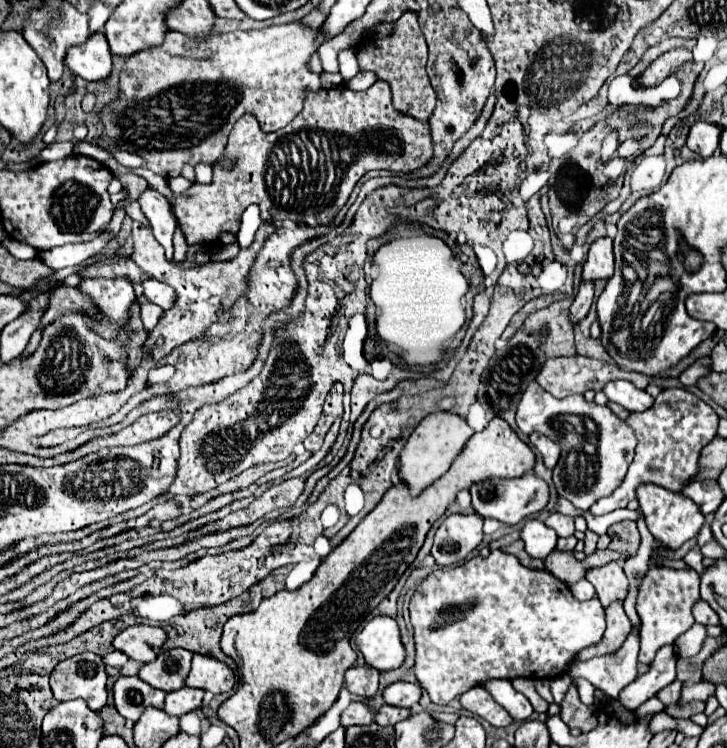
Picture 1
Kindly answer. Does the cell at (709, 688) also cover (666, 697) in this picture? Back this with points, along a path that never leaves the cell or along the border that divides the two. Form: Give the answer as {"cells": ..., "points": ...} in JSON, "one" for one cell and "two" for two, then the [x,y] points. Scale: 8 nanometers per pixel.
{"cells":"two","points":[[677,705],[677,701],[679,700],[681,689],[684,684]]}

